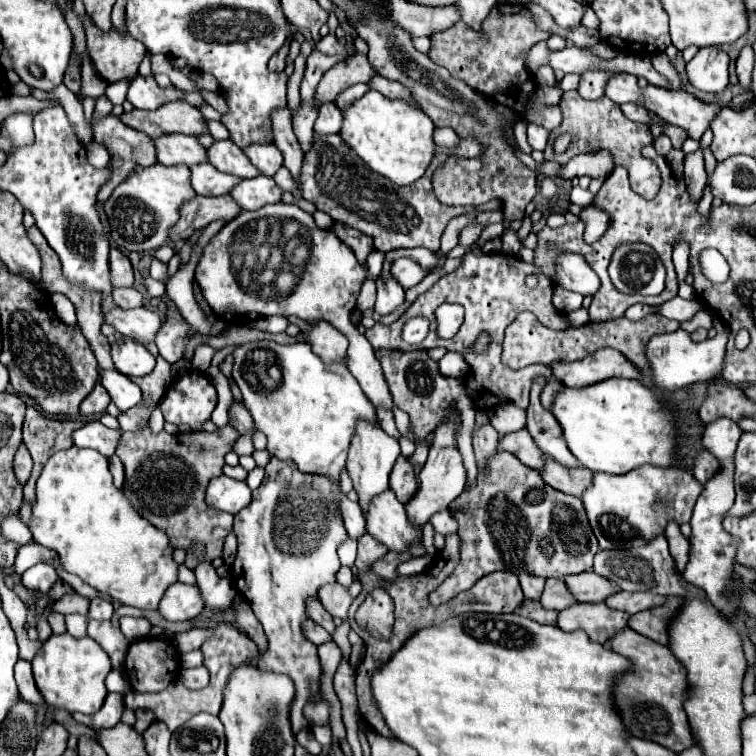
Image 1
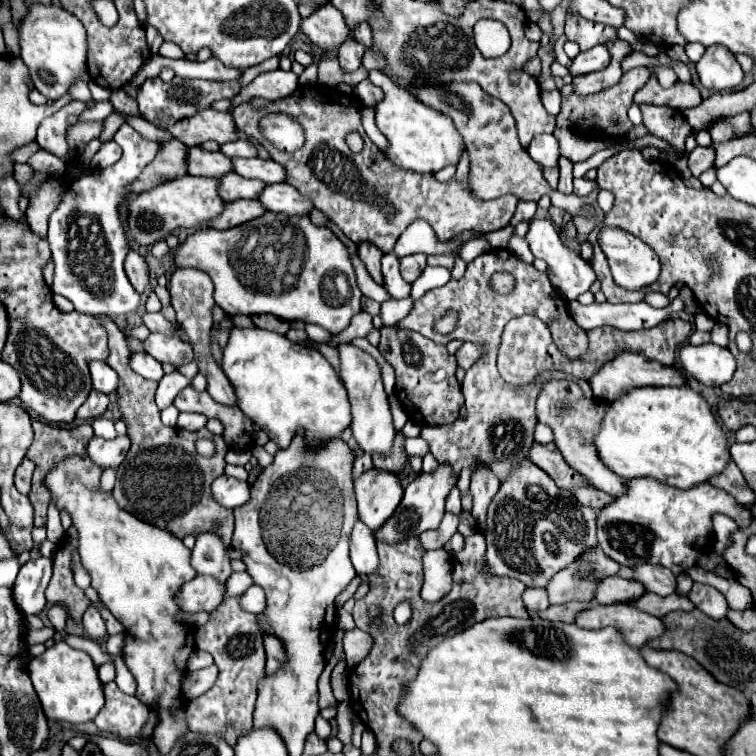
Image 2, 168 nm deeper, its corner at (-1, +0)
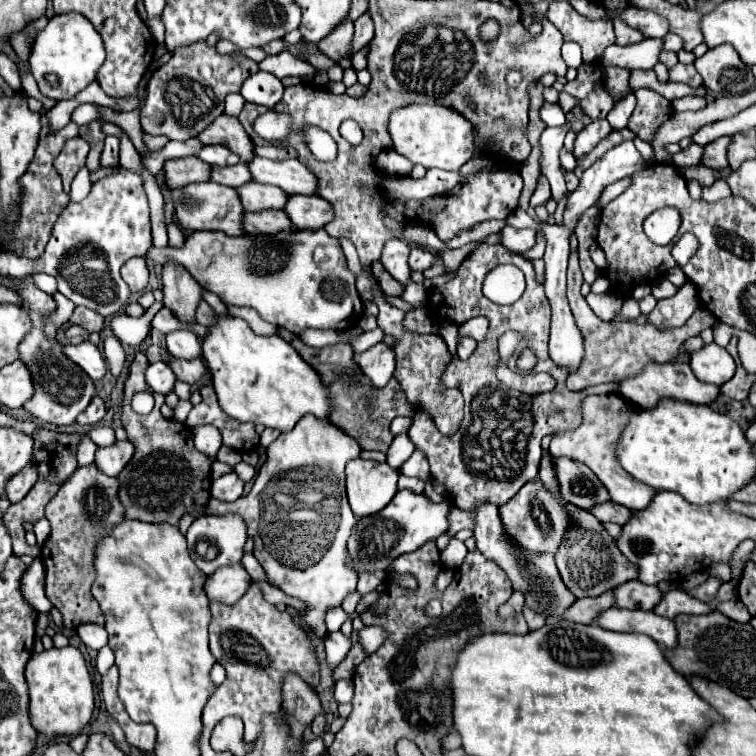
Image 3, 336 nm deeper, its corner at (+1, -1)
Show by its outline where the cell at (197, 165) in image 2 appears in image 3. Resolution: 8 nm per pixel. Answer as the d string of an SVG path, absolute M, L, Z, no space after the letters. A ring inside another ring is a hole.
M244 162L236 164L236 166L228 166L228 168L212 168L212 182L224 184L224 186L232 186L232 188L240 188L242 184L250 182L250 170L246 168Z

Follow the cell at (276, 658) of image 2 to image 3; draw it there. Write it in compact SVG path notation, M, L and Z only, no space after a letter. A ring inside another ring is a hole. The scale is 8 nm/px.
M296 674L284 676L284 708L290 712L290 728L294 728L294 736L304 736L306 726L320 714L320 698L318 694Z

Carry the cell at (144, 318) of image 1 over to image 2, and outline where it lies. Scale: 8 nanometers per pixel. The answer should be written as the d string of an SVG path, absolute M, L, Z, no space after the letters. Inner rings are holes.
M150 333L144 339L144 351L158 359L160 363L172 363L174 367L184 365L192 359L192 347L184 343L176 335L164 335L164 333Z

